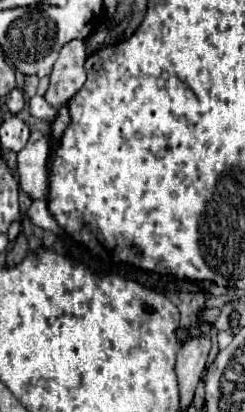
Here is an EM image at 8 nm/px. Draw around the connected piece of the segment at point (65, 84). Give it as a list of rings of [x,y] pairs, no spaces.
[[[74,39],[68,41],[62,51],[60,57],[56,59],[52,73],[50,73],[50,87],[46,93],[46,101],[52,107],[62,107],[68,103],[68,99],[82,89],[84,81],[86,81],[86,71],[84,71],[84,61],[86,61],[86,49],[84,49],[84,41]]]

